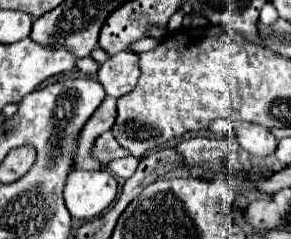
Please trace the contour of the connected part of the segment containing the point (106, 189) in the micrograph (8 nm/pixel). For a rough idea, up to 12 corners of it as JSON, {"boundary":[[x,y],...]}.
{"boundary":[[73,169],[63,195],[71,217],[89,221],[117,195],[107,169]]}

